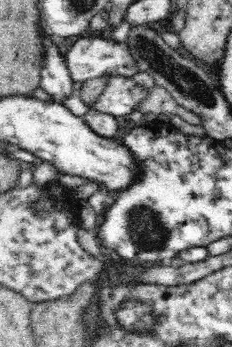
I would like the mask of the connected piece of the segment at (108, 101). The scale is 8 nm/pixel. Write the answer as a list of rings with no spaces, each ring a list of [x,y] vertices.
[[[111,76],[109,84],[99,98],[97,108],[100,113],[114,116],[129,115],[135,111],[137,103],[149,95],[149,90],[143,90],[135,84],[132,78]]]

